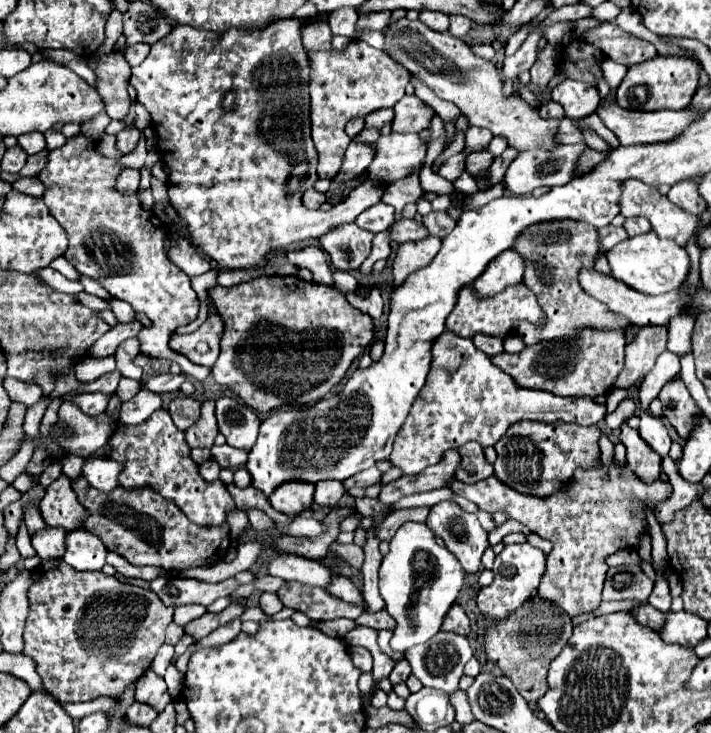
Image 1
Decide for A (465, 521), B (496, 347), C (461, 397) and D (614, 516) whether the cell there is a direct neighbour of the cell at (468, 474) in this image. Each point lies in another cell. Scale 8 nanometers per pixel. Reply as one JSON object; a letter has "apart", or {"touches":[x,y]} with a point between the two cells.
{"A":"apart","B":"apart","C":{"touches":[474,441]},"D":{"touches":[473,482]}}

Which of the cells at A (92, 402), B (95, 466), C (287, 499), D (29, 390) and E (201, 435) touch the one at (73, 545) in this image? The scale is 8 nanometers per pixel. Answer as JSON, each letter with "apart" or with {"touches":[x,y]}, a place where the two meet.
{"A":"apart","B":"apart","C":"apart","D":"apart","E":"apart"}

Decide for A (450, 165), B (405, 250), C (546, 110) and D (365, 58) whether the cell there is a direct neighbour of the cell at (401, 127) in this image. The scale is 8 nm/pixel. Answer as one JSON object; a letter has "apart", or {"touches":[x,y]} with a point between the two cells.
{"A":"apart","B":"apart","C":"apart","D":{"touches":[398,100]}}

